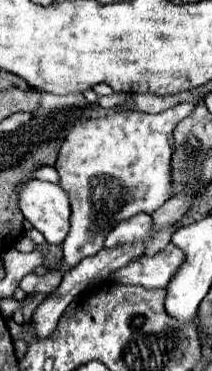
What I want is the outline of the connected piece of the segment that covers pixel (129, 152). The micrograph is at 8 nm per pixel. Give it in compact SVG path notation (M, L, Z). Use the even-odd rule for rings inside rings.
M194 102L176 104L160 114L128 110L108 118L80 120L66 130L66 140L56 160L60 186L68 192L72 208L70 232L62 244L64 262L60 272L50 272L46 276L24 276L18 286L26 294L54 290L66 270L104 248L108 232L118 222L140 212L154 214L170 198L170 160L174 150L168 144L168 138L172 136L176 124L190 116L192 110Z

